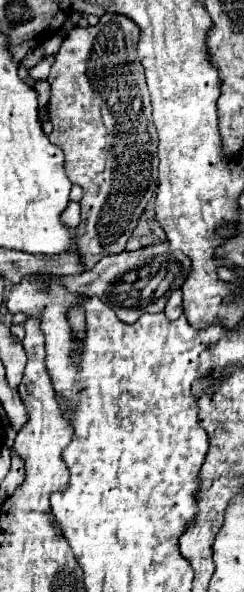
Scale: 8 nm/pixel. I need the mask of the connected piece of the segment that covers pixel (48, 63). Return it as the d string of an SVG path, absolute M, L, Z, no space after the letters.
M48 55L48 57L44 57L32 71L30 71L30 75L38 81L38 79L46 79L46 75L50 73L50 67L52 67L52 63L54 63L54 55Z

